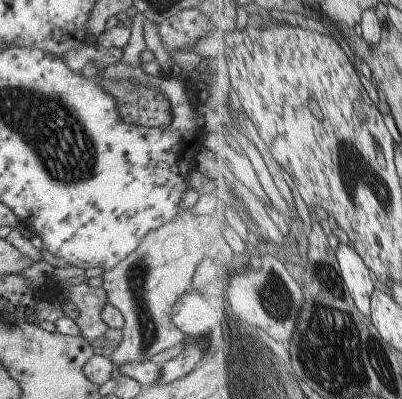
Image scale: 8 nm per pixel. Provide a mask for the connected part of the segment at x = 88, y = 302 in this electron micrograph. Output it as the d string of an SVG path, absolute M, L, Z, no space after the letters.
M84 281L83 283L75 286L70 286L67 289L69 291L69 299L78 307L80 314L75 320L78 324L79 330L81 330L81 337L92 342L94 339L103 336L108 329L108 324L101 318L101 312L103 308L109 303L107 300L107 294L105 289L101 287L90 287Z

